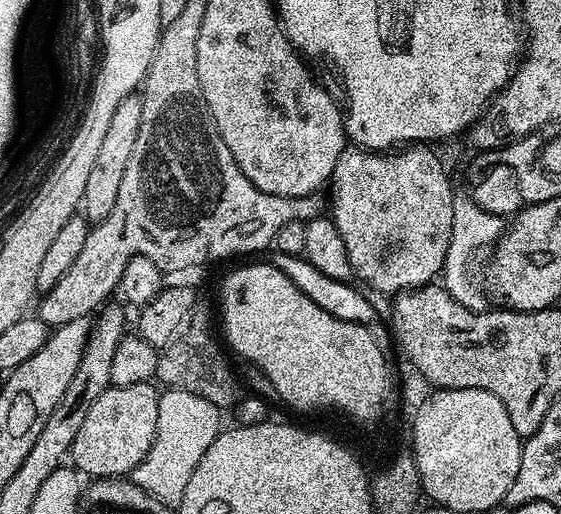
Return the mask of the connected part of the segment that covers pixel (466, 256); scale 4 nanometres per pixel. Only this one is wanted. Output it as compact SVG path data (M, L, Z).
M468 194L455 195L452 206L452 238L440 273L440 280L448 290L448 294L452 294L452 298L456 298L456 302L460 302L465 308L472 309L473 312L483 311L482 296L484 300L484 292L480 284L480 289L478 289L478 284L474 281L473 274L470 273L470 263L473 262L474 255L481 248L489 249L497 244L498 237L502 235L503 231L503 217L484 210Z

